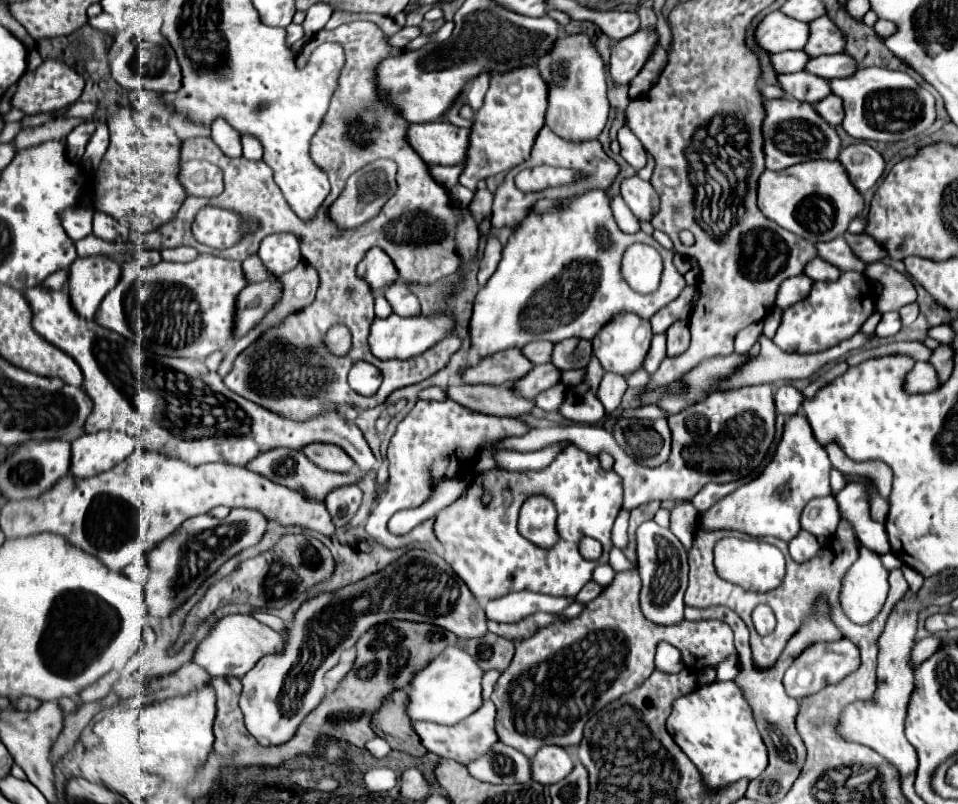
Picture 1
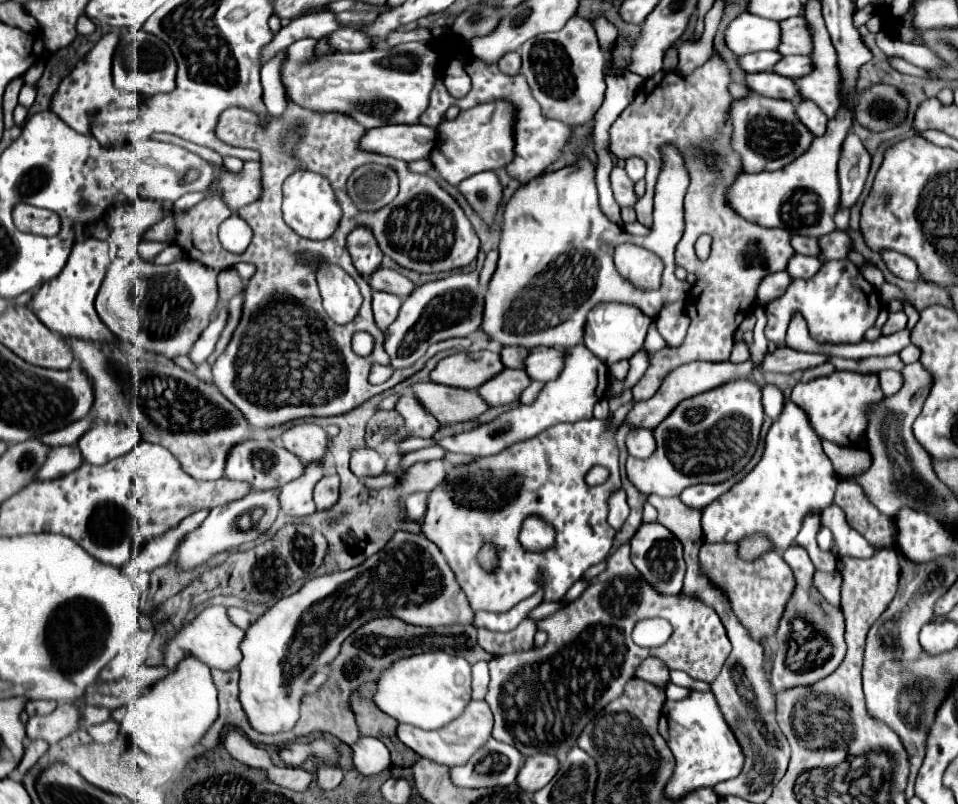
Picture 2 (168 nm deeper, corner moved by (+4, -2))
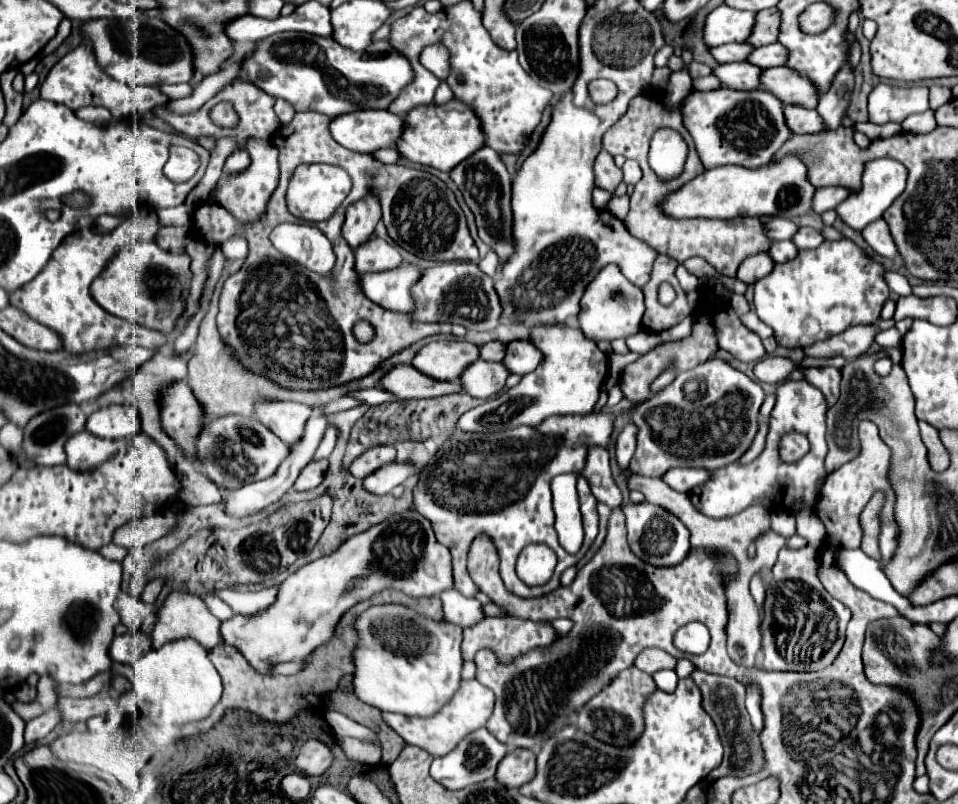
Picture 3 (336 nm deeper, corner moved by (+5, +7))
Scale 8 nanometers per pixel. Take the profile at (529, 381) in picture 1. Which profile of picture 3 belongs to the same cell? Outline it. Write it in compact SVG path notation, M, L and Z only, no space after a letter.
M475 360L471 362L471 366L467 366L467 370L463 370L463 376L459 376L459 384L463 386L465 394L487 400L505 386L507 376L509 372L501 362Z

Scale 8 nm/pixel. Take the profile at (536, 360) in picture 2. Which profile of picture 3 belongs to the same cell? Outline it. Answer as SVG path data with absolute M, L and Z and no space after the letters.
M515 340L515 342L509 342L509 346L507 346L503 366L507 366L507 370L511 374L523 376L523 374L533 372L541 360L543 360L543 354L531 342Z

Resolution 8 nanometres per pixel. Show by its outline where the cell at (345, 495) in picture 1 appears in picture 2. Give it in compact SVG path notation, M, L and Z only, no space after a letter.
M338 475L324 477L316 483L314 503L316 503L318 511L332 509L338 503L338 499L340 499L340 479L338 479Z

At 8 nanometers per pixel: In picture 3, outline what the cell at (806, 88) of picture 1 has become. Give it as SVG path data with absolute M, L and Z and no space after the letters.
M733 62L733 64L719 64L713 70L713 74L719 78L721 86L735 90L755 90L759 88L761 68L749 62Z

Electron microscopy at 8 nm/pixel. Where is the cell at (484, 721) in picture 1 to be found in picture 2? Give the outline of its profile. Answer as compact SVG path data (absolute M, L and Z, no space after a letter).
M472 701L458 719L436 731L424 731L412 725L398 725L398 737L404 745L408 745L420 757L432 759L448 767L464 765L478 751L478 747L482 747L490 739L490 731L492 731L492 711L486 701Z

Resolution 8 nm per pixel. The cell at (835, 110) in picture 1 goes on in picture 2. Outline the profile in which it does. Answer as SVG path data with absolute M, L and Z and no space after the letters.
M800 101L798 107L796 107L796 115L798 119L812 131L812 135L820 137L824 135L826 131L826 125L828 125L828 117L820 111L820 107L816 107L816 103L812 101Z

